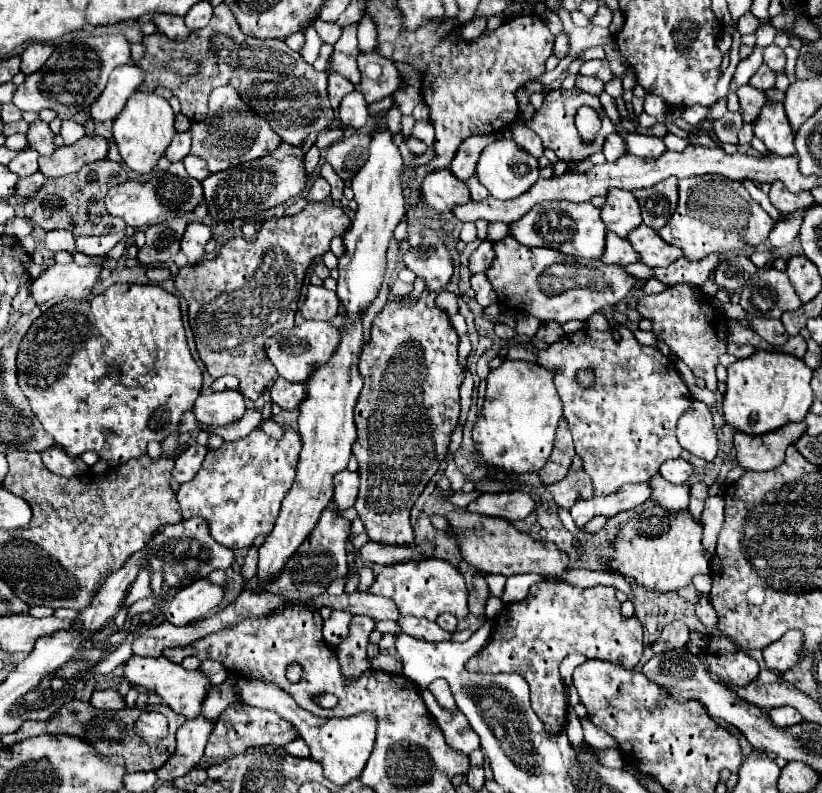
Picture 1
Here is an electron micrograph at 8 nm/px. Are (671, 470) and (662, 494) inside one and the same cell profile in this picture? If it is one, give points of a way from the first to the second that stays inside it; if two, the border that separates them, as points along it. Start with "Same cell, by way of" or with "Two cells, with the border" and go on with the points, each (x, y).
Two cells, with the border (659, 472), (662, 474), (662, 477), (666, 479), (666, 481), (669, 481), (674, 485), (683, 485), (684, 483), (686, 483)

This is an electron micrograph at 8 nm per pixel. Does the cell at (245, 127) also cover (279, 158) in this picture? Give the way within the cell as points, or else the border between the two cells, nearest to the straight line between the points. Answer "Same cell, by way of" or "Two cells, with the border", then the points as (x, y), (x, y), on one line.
Two cells, with the border (211, 174), (225, 171), (246, 161), (256, 160), (258, 157), (262, 157), (263, 154), (276, 149), (281, 142)

